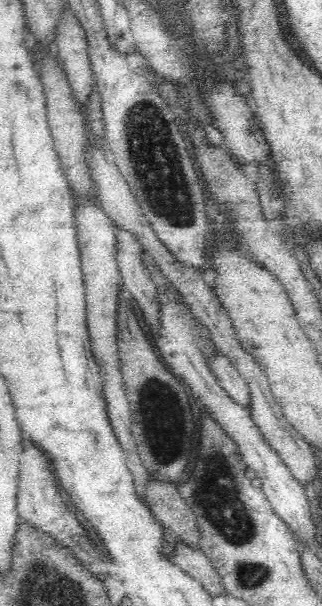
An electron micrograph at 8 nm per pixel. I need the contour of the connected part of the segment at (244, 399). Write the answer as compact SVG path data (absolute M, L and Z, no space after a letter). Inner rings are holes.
M217 353L217 355L211 355L211 358L207 360L209 360L209 366L212 367L212 373L219 386L229 394L235 403L249 407L252 403L248 386L227 357Z

